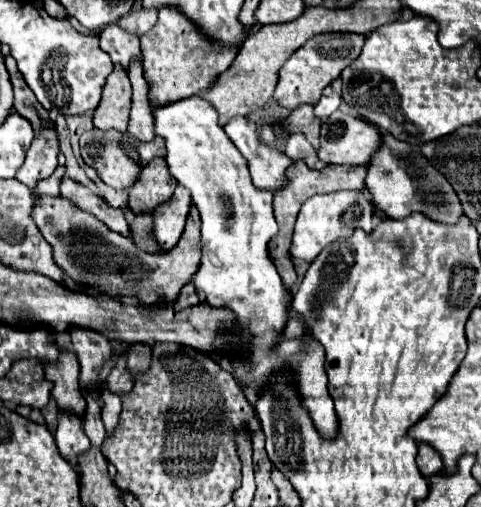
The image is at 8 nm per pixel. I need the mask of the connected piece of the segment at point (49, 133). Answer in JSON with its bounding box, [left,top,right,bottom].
[16,122,60,190]

